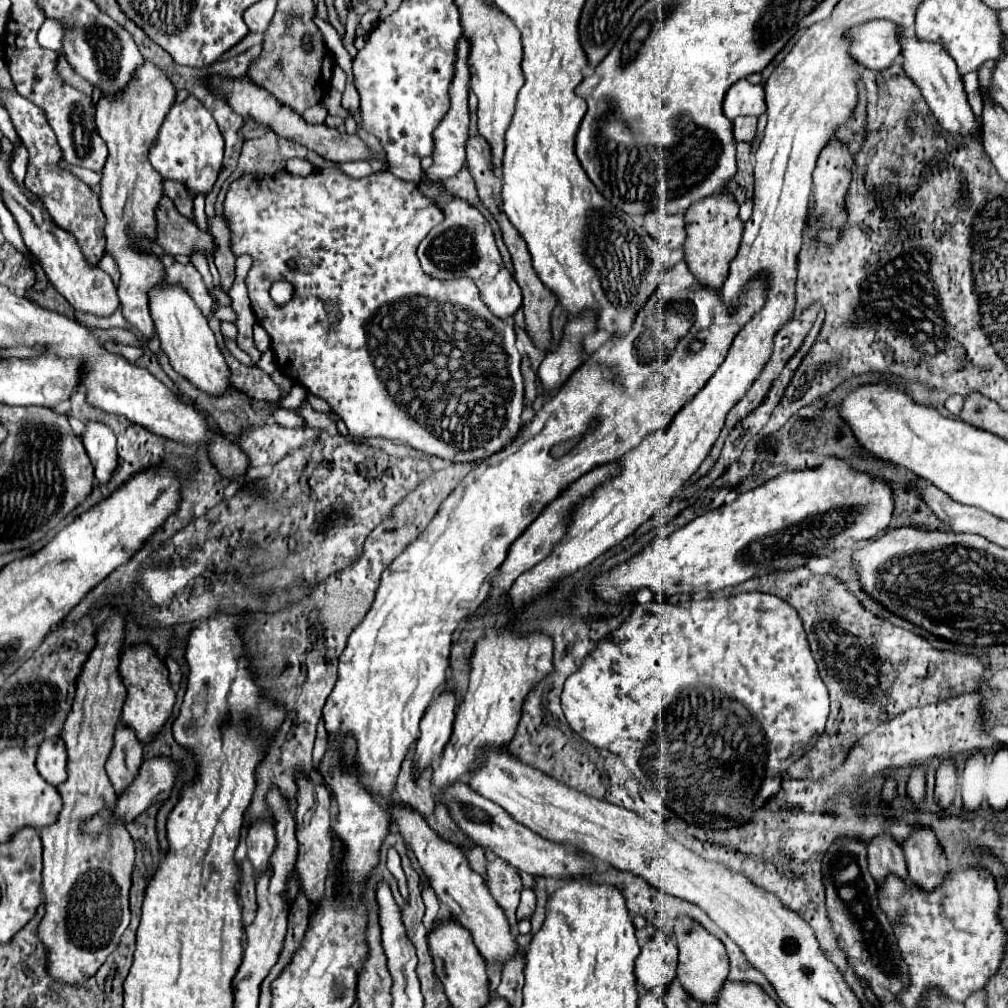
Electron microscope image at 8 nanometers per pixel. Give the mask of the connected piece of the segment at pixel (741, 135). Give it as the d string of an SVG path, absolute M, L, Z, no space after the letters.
M739 116L733 120L733 134L737 140L751 142L755 138L757 130L757 118L755 116Z

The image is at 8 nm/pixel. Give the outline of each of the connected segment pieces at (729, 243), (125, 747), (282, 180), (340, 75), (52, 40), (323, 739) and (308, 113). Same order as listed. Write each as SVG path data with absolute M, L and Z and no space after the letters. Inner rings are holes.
M711 194L703 200L697 200L689 206L685 212L685 262L691 270L691 274L703 282L705 286L721 288L727 280L727 270L731 260L735 258L741 234L743 234L743 222L739 218L739 204L731 194Z
M119 724L115 734L115 746L111 758L107 760L107 774L117 794L129 786L143 762L143 746L137 742L137 736L131 728Z
M337 166L321 168L319 172L311 172L305 178L289 174L285 168L279 168L273 174L261 174L261 176L243 174L227 190L227 196L223 202L223 216L231 232L231 252L235 256L249 254L253 258L253 268L249 270L245 284L249 290L255 318L271 336L271 350L275 354L277 368L287 378L291 374L293 380L301 382L317 398L323 398L331 406L331 410L345 420L349 434L405 440L417 452L423 452L427 456L437 456L449 462L481 460L481 456L491 456L499 452L503 446L511 442L511 438L519 434L521 412L523 412L523 378L519 372L521 354L515 346L513 322L505 318L497 318L489 312L489 308L479 296L475 282L467 278L443 282L443 280L427 278L427 274L423 274L415 250L419 242L429 234L429 230L443 220L443 214L437 206L433 206L427 198L423 198L423 194L419 194L413 182L399 180L389 170L375 172L367 178L355 180L345 176L341 170L337 170ZM289 260L297 262L297 270L287 268ZM275 280L287 280L295 286L295 294L291 302L287 302L285 306L275 304L269 296L269 288Z
M336 65L333 69L333 74L331 77L331 89L333 90L344 90L346 86L346 81L347 81L347 75L344 72L344 70Z
M45 20L45 24L39 30L39 44L43 48L51 48L51 50L61 50L61 42L63 42L63 34L65 34L65 26L57 20Z
M321 718L319 724L317 725L317 736L312 752L312 762L314 769L317 769L321 758L325 754L327 749L327 732L324 727L324 720Z
M321 103L319 106L316 105L315 107L307 109L303 114L302 117L311 124L321 124L322 120L325 120L326 116L328 115L327 109Z

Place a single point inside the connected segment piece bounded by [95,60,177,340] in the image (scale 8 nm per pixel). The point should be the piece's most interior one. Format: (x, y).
(129, 120)

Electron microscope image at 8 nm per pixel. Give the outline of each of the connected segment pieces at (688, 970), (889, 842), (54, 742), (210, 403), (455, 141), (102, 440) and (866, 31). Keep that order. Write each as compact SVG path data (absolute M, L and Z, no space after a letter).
M679 918L679 922L675 922L673 940L679 948L677 980L681 982L685 992L691 994L691 998L695 998L701 1004L717 1002L723 982L727 980L727 974L729 974L729 962L727 962L727 952L723 950L723 944L713 934L707 934L703 926L695 926L691 918Z
M887 836L873 838L873 842L867 846L867 858L869 858L871 876L879 886L885 882L889 874L897 876L903 882L911 882L907 874L905 856L893 838Z
M47 738L39 746L37 770L53 786L59 786L67 780L67 750L61 738Z
M159 352L157 354L157 360L159 360L159 364L161 364L161 368L165 370L165 374L179 386L179 390L183 392L183 394L187 394L201 410L207 410L209 412L209 416L217 422L217 426L223 430L223 432L227 432L227 434L235 434L235 436L239 436L241 434L241 430L245 428L245 426L249 426L249 424L265 424L267 422L267 418L269 418L269 414L273 412L273 404L269 404L269 402L257 402L257 400L249 400L247 398L247 394L243 394L243 392L239 392L239 390L227 390L225 394L221 394L221 396L211 396L211 394L207 394L207 392L203 392L203 390L199 390L199 388L195 388L191 382L187 382L187 378L183 378L181 374L177 374L173 368L171 368L171 364L169 364L169 358L165 356L165 352Z
M463 38L457 46L457 66L455 66L455 78L451 82L451 110L447 118L439 124L439 130L435 130L435 154L433 154L433 166L427 170L427 176L431 180L443 182L461 170L465 162L465 144L467 144L467 126L469 126L469 108L467 108L467 96L469 96L469 74L467 74L467 42Z
M95 420L85 422L83 446L91 458L91 464L95 468L95 478L99 482L107 482L107 478L111 478L111 474L117 466L115 440L117 438L107 424L95 422Z
M871 20L867 24L849 28L845 32L849 56L865 68L885 70L899 56L897 32L899 26L887 20Z

